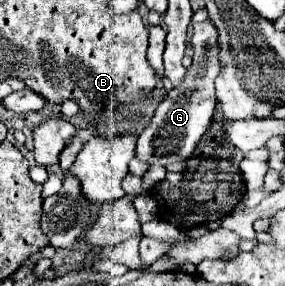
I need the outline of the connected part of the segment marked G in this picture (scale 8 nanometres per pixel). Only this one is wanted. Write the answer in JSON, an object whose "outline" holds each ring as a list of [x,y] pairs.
{"outline":[[[204,21],[200,25],[194,25],[194,35],[192,35],[192,47],[194,47],[194,57],[192,57],[192,67],[186,71],[184,83],[174,87],[166,99],[158,105],[154,117],[150,119],[148,127],[142,131],[136,143],[136,157],[148,165],[158,163],[158,165],[170,165],[176,161],[188,159],[206,129],[212,125],[212,115],[216,109],[216,93],[214,93],[214,79],[220,71],[220,61],[218,61],[218,45],[216,45],[216,29],[210,21]]]}

